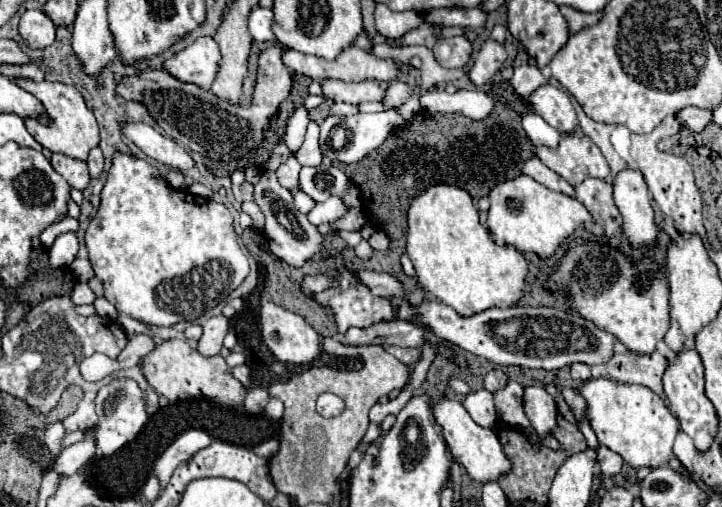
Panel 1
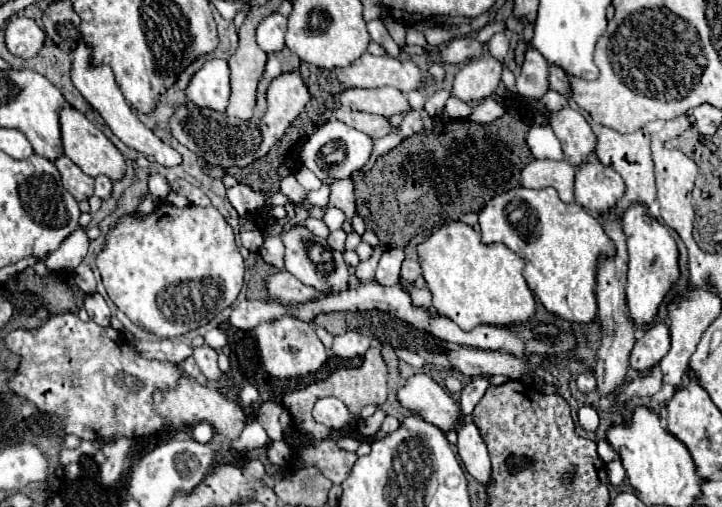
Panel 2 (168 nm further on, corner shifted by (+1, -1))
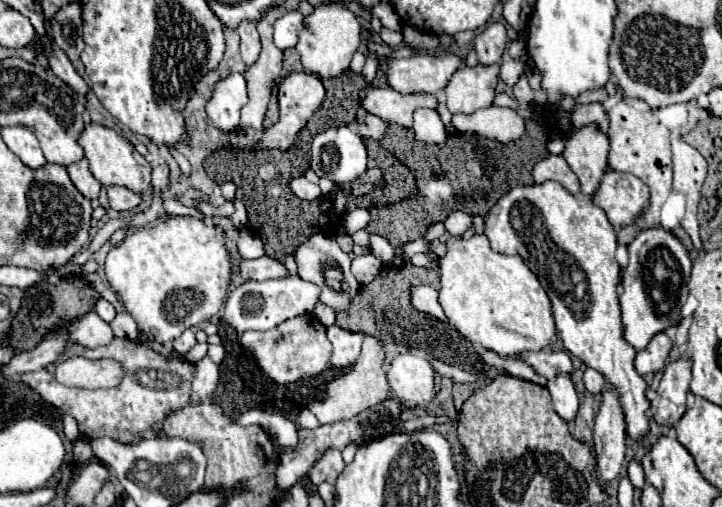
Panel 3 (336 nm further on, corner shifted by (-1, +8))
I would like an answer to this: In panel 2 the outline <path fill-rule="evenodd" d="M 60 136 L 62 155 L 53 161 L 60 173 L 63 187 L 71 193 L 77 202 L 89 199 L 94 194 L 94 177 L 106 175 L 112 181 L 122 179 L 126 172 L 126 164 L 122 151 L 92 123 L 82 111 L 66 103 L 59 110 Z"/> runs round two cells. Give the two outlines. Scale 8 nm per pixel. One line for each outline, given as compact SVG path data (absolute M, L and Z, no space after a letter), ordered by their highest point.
M66 103L59 110L60 136L62 142L62 155L69 157L83 173L91 178L96 175L106 175L112 181L122 179L126 172L126 164L122 151L92 123L90 118L82 111L78 111L71 104Z
M66 155L56 157L53 163L60 173L63 187L71 193L77 202L92 197L94 194L94 178L83 173Z

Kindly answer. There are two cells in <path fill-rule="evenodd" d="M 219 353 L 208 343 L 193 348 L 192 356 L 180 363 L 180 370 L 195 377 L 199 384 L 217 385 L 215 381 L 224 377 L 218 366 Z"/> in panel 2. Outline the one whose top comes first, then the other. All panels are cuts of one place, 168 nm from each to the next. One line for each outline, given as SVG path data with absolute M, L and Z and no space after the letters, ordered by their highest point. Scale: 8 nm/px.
M206 342L204 345L194 347L192 356L193 359L195 359L196 364L199 365L203 374L205 374L207 379L209 379L210 385L217 385L215 381L217 381L219 377L224 377L224 373L221 372L218 366L218 351L213 349L213 347L208 345Z
M189 356L187 357L187 359L184 359L184 361L180 363L179 368L182 372L190 374L192 375L192 377L195 377L199 384L206 383L210 385L209 379L207 379L205 374L203 374L203 372L199 368L199 365L196 364L196 361L195 359L193 359L193 356Z

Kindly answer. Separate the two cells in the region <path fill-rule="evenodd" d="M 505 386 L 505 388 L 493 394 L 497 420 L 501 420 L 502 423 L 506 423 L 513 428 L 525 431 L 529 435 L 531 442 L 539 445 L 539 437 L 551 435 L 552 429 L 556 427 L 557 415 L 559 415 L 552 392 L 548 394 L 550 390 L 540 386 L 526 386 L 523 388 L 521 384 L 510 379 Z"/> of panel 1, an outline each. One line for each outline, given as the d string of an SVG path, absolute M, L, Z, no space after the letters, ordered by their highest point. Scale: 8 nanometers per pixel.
M510 379L505 386L505 388L493 394L497 420L501 420L502 423L506 423L513 428L525 431L527 435L534 435L535 431L533 430L530 419L524 413L524 388L518 382Z
M526 386L523 392L523 408L526 417L530 419L534 435L529 435L531 442L539 445L539 437L551 435L556 427L556 418L559 415L557 404L553 400L553 394L548 388L540 386Z

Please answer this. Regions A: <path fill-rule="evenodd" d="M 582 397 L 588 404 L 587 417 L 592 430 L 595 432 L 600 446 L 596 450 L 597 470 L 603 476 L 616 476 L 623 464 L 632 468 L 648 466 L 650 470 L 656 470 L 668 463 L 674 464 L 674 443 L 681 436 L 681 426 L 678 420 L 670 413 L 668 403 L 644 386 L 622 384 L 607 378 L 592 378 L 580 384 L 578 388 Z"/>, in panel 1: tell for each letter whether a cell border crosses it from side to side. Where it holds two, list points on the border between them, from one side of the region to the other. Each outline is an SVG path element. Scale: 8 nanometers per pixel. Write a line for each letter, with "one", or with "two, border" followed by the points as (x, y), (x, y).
A: two, border (600, 445), (603, 444), (615, 451), (625, 462)

